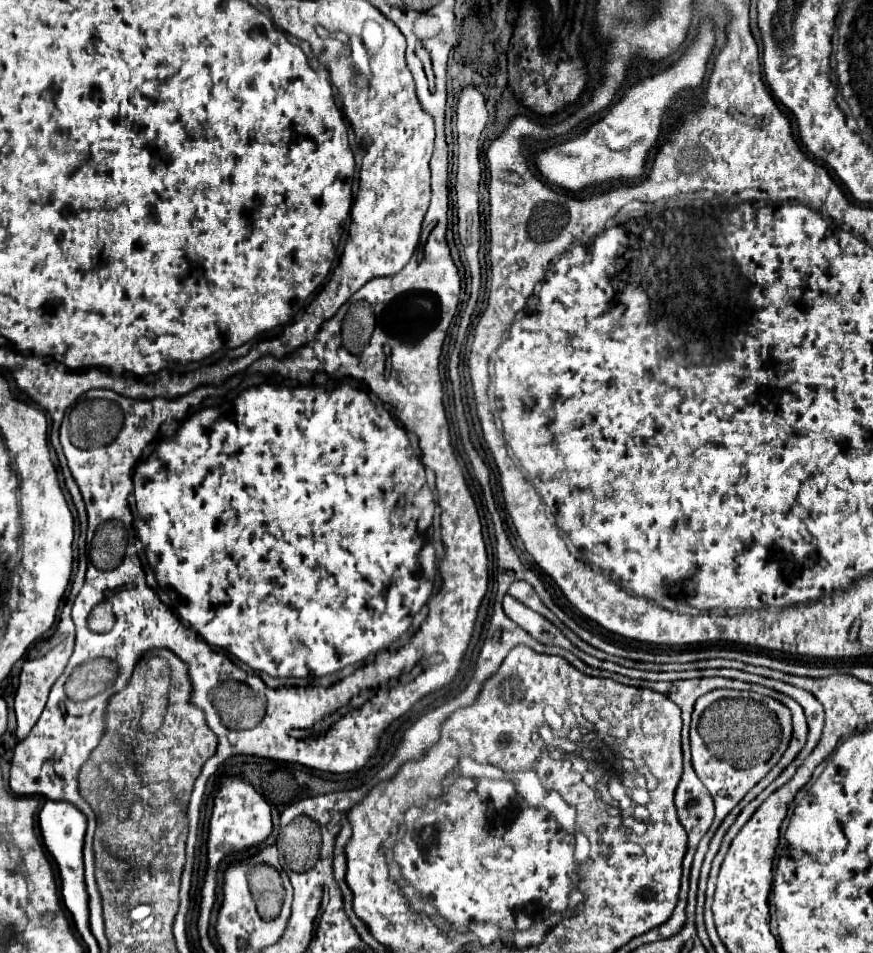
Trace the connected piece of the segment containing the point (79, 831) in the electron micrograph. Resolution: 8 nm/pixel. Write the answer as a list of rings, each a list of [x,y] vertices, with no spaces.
[[[47,801],[39,813],[39,827],[49,853],[59,865],[65,907],[71,915],[83,915],[83,919],[89,919],[89,895],[83,877],[83,837],[87,831],[87,817],[67,801]]]

